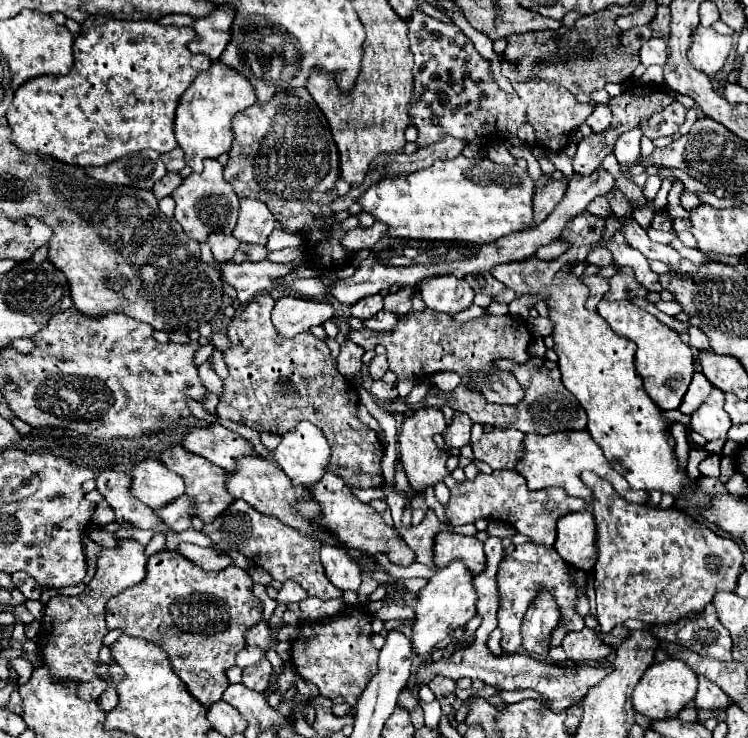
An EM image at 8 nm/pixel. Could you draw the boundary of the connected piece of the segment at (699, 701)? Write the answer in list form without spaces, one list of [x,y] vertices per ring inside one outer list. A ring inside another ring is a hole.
[[[698,677],[698,693],[694,699],[698,709],[708,711],[726,711],[728,705],[732,705],[732,699],[714,683],[710,683],[706,677]]]

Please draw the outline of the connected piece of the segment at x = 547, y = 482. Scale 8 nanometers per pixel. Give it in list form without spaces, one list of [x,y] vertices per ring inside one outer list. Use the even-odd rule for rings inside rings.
[[[562,431],[562,433],[554,433],[554,435],[526,435],[524,459],[516,465],[516,471],[524,473],[524,477],[528,481],[528,489],[538,491],[538,489],[548,489],[548,487],[562,487],[568,495],[580,497],[590,505],[592,503],[592,489],[588,489],[584,485],[584,481],[580,479],[580,473],[586,469],[594,471],[602,479],[610,481],[610,485],[626,501],[630,501],[630,503],[646,503],[648,501],[646,491],[634,491],[628,485],[628,481],[610,467],[602,449],[594,443],[594,439],[590,437],[588,431]]]

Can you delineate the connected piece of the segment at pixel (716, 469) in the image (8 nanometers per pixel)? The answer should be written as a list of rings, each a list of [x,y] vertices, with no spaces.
[[[708,455],[706,459],[702,459],[702,461],[700,461],[698,469],[700,469],[700,473],[702,473],[702,475],[718,477],[718,475],[720,475],[720,457],[718,457],[718,455]]]

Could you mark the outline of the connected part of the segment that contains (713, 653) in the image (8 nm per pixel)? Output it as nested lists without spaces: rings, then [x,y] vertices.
[[[708,605],[698,617],[686,617],[678,623],[662,625],[662,635],[654,635],[664,641],[678,643],[690,651],[696,651],[702,657],[732,661],[732,639],[728,629],[716,617],[714,605]]]

